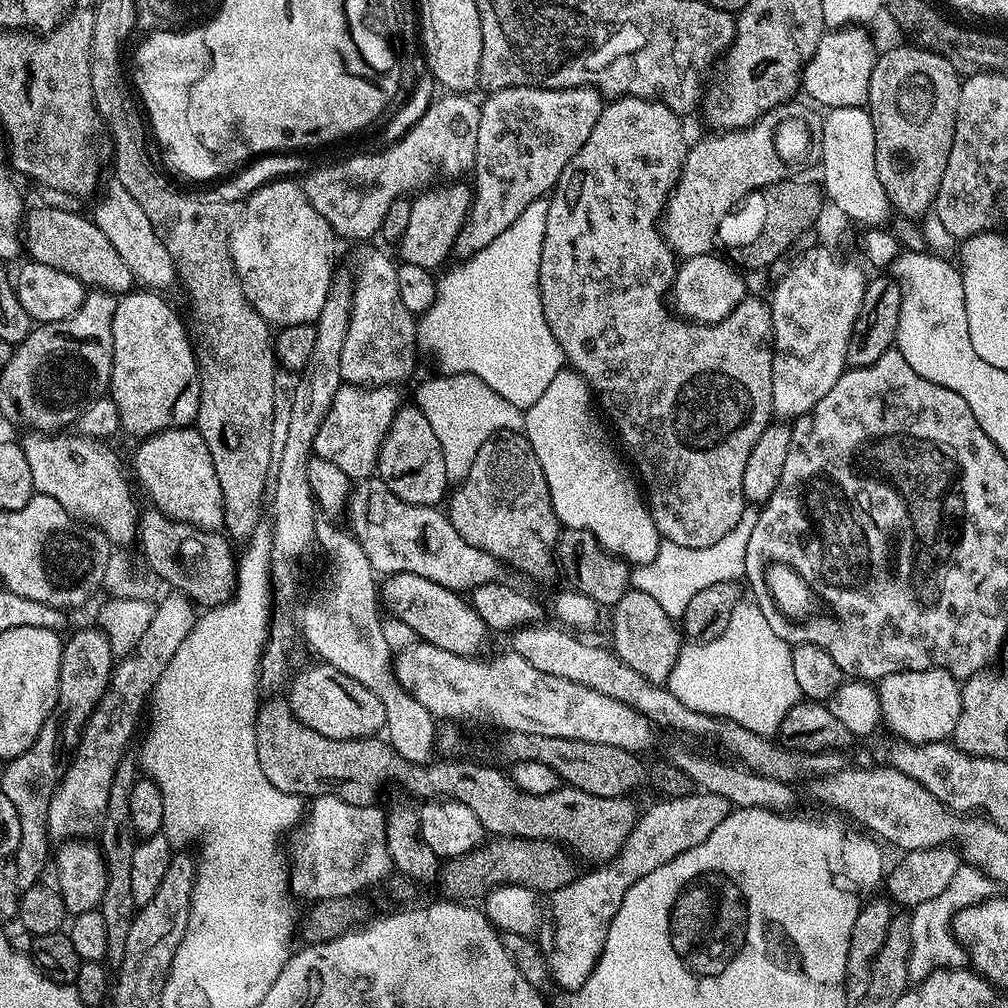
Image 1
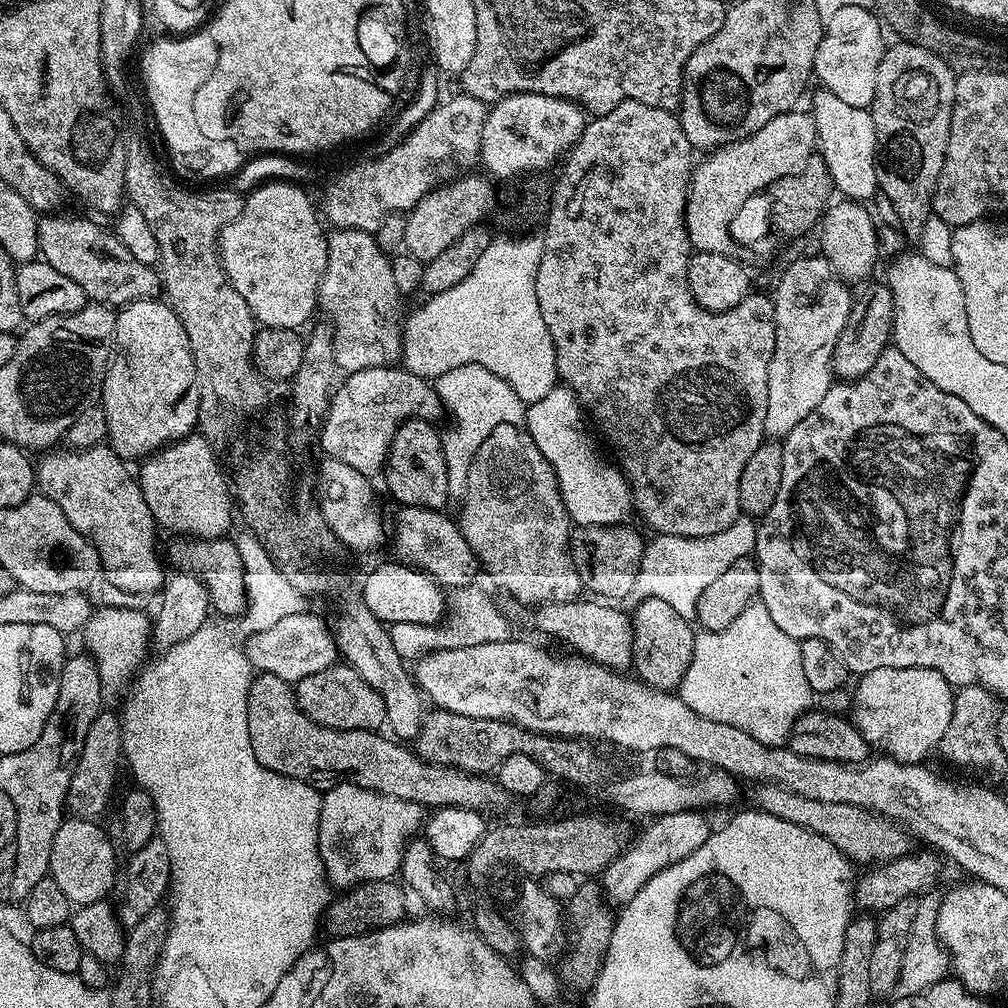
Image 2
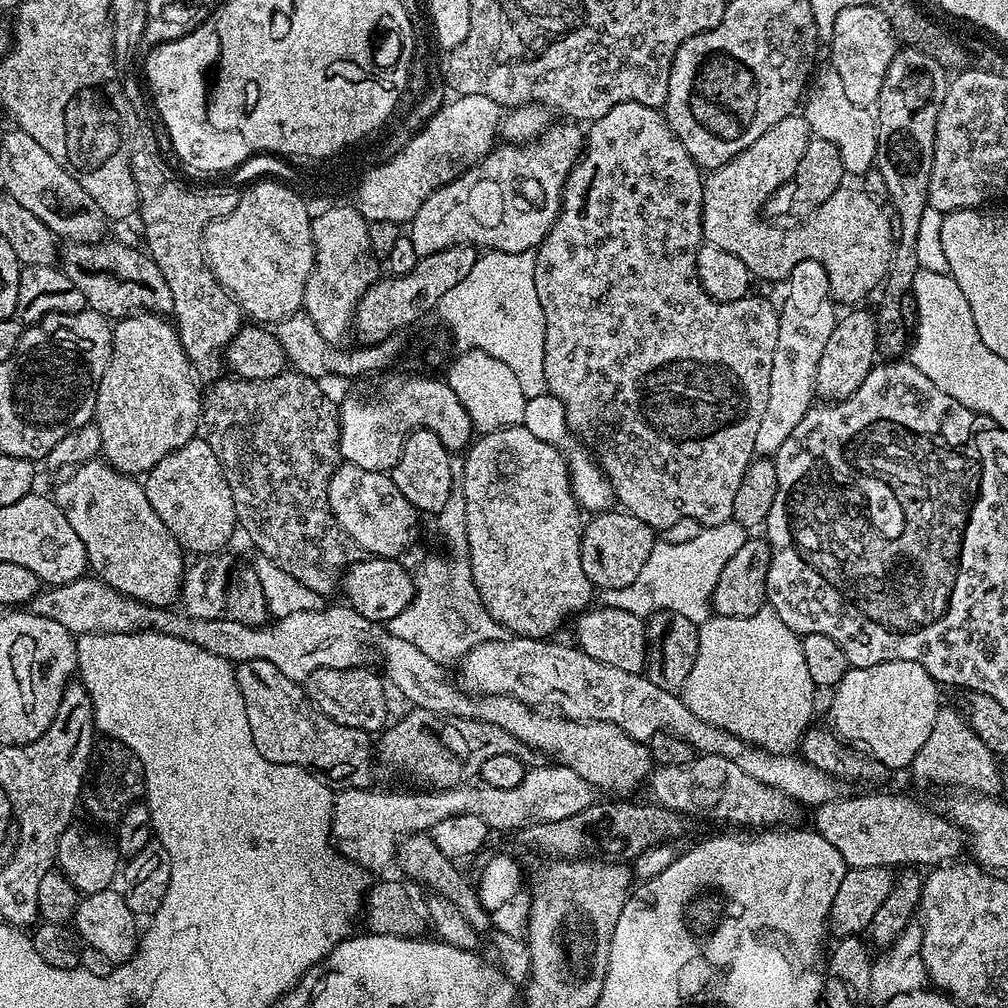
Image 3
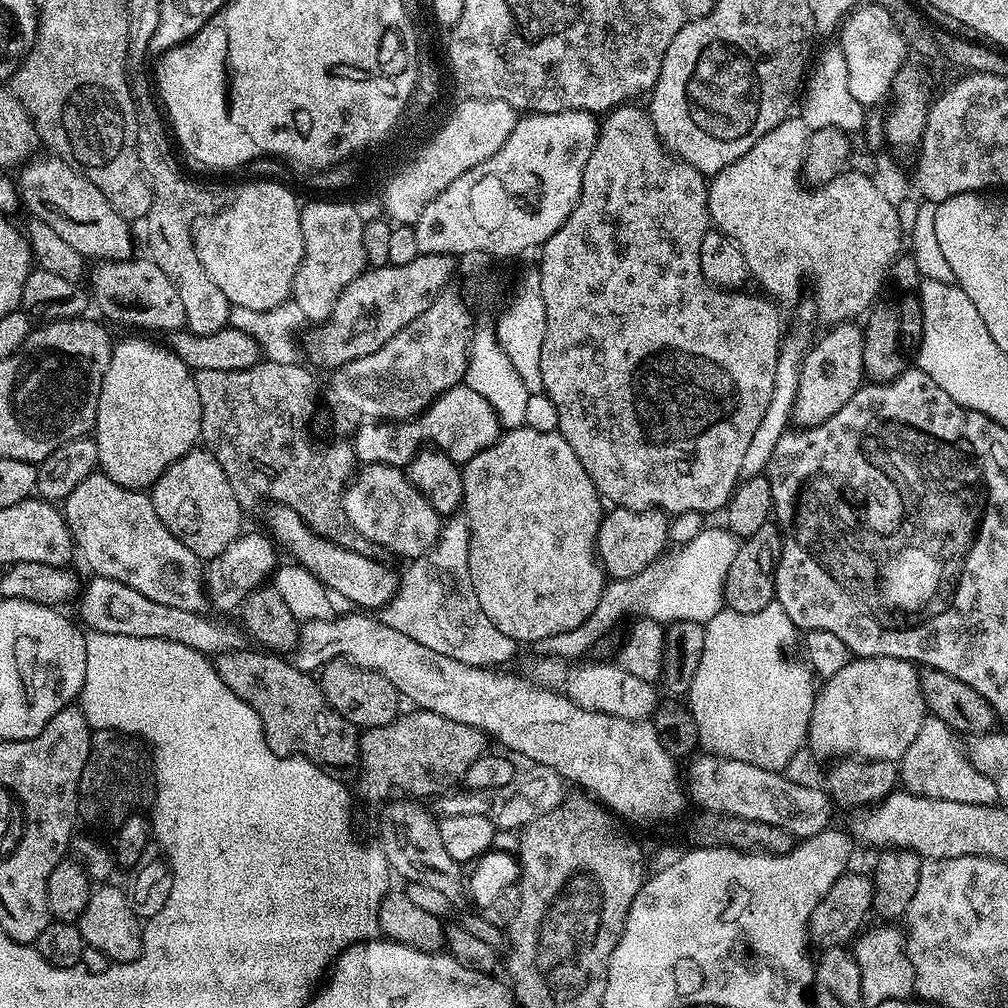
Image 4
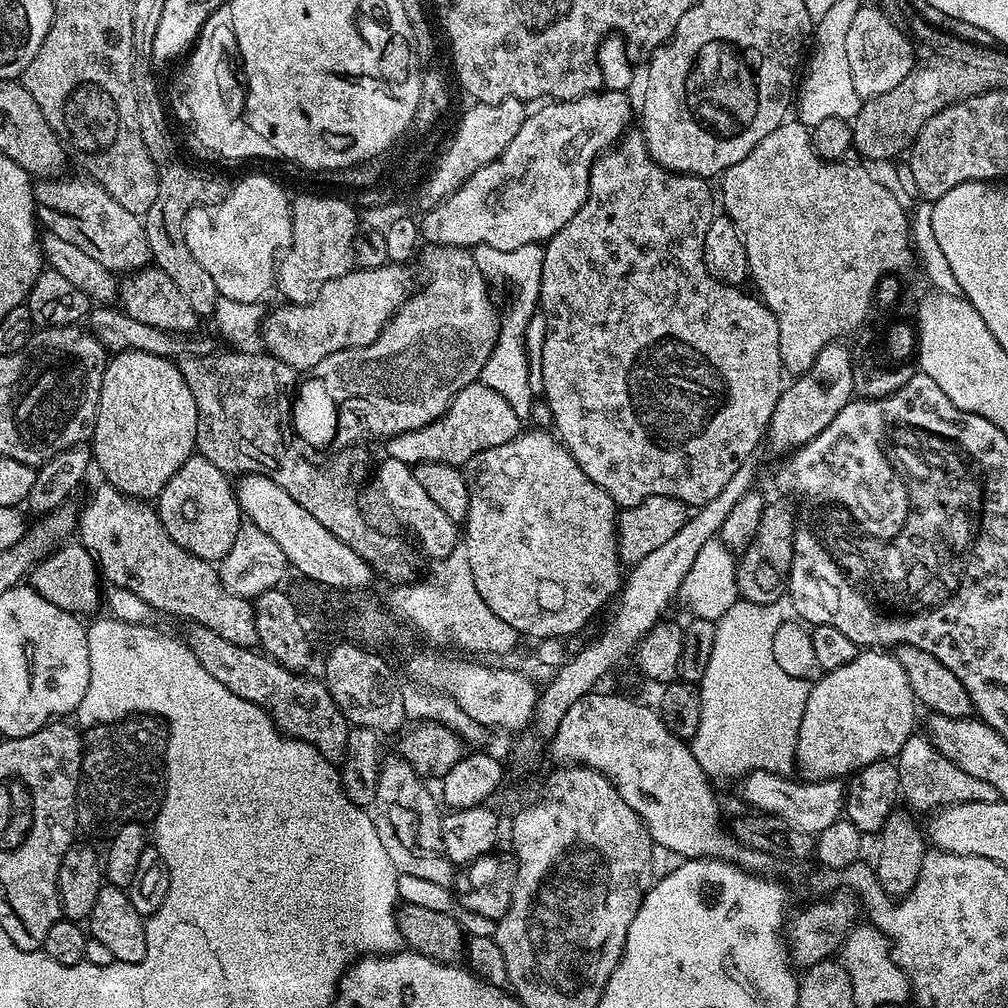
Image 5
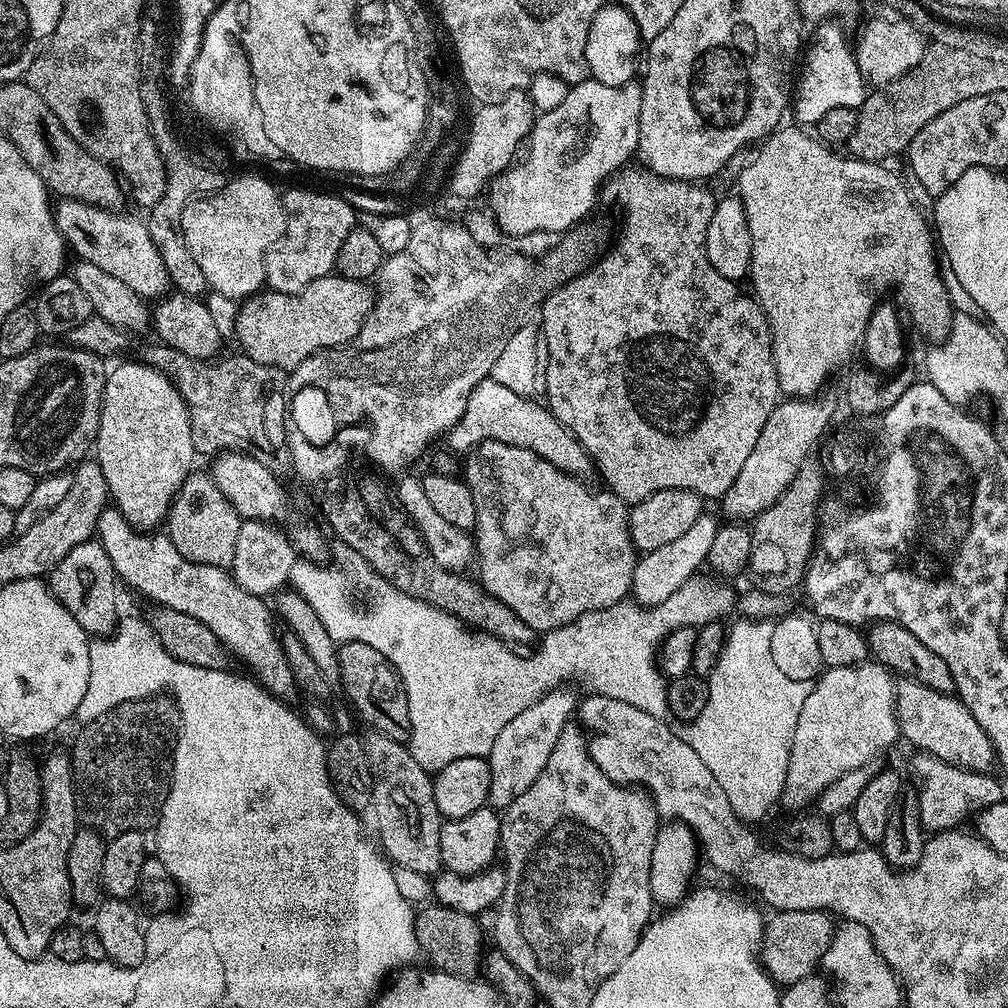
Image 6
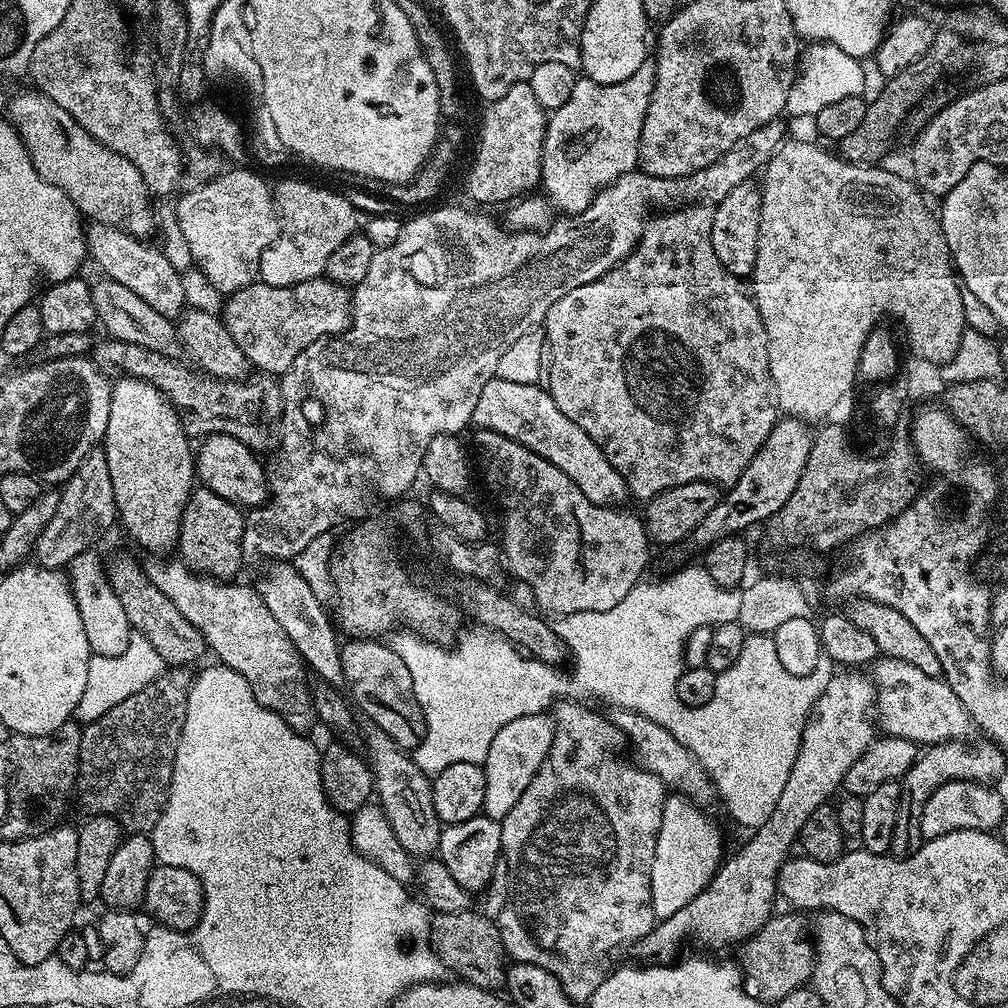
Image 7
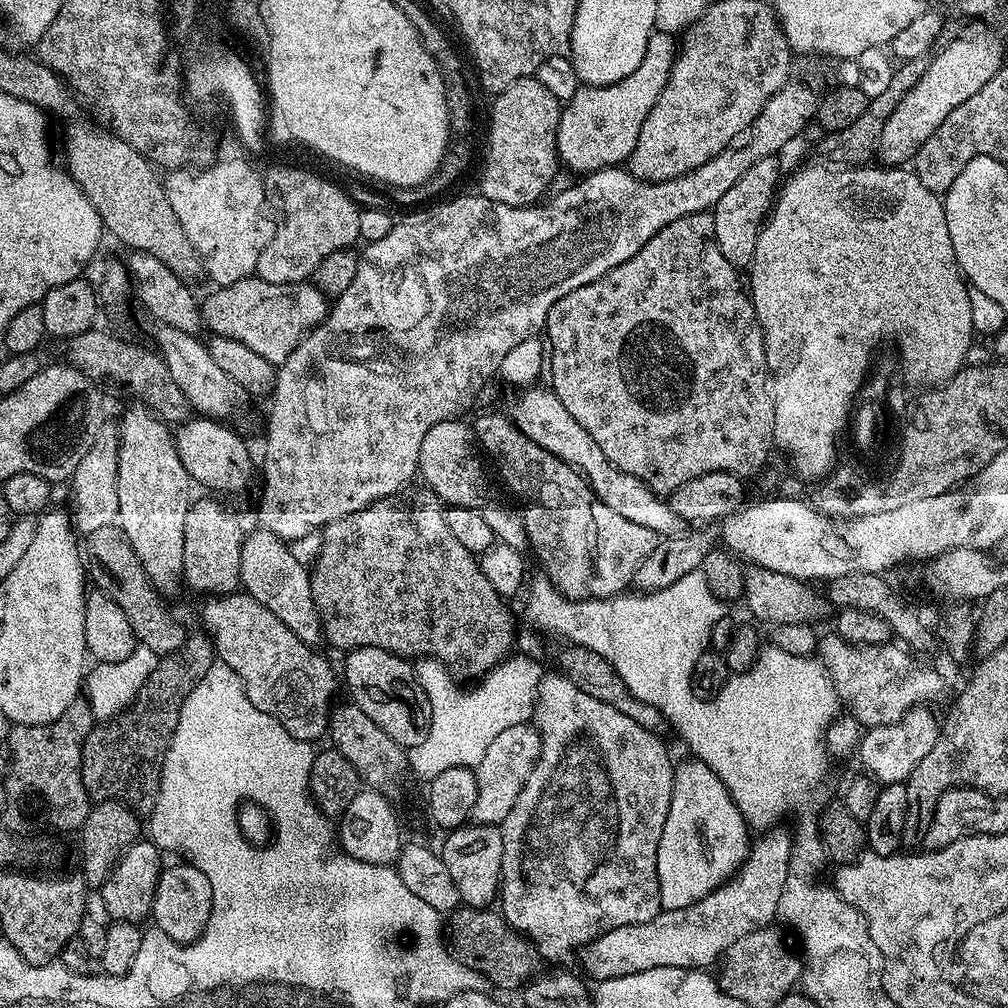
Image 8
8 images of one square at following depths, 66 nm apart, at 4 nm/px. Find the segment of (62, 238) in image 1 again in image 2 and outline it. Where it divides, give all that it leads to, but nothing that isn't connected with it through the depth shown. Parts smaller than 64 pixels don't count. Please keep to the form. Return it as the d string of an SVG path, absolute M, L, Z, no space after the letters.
M44 214L39 217L38 242L40 256L54 270L78 282L89 301L109 306L132 304L135 300L151 300L162 292L157 269L146 262L138 262L134 254L116 237L115 231L99 228L92 220L80 216Z

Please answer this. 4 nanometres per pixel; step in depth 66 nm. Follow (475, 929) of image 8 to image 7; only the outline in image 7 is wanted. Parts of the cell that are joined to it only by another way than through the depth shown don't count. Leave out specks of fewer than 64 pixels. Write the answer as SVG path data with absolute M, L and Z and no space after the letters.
M475 910L458 914L435 913L428 925L428 943L431 944L441 965L456 975L453 977L479 988L493 987L492 975L501 971L500 956L502 957L500 930L496 927L495 919L488 917L487 920L482 913Z

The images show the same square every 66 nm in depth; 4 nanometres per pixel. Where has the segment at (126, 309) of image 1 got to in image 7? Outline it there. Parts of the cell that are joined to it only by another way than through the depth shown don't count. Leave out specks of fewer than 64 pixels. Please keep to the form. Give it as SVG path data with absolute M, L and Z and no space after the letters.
M125 376L117 379L112 386L110 394L110 422L106 422L106 434L102 441L102 447L106 454L106 466L110 466L110 486L114 486L114 502L116 503L116 515L118 517L119 527L124 527L128 531L128 536L140 548L152 552L148 554L166 554L177 547L180 539L180 519L182 518L182 510L186 506L186 502L190 498L190 494L194 491L194 485L197 483L196 462L194 459L194 448L190 443L190 437L182 423L182 417L172 403L168 401L168 397L160 392L154 385L145 380L139 380L133 376Z

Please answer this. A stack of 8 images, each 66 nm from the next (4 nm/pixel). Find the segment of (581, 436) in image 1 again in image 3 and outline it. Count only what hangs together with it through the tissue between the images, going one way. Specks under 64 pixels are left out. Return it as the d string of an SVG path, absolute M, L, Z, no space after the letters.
M550 394L527 397L522 427L530 430L530 434L534 434L534 438L538 438L542 442L550 442L555 448L566 454L572 492L576 495L576 500L585 513L607 512L613 507L612 487L606 474L596 463L593 453L581 446L574 433L568 429L566 410L562 406L562 402L558 402L558 398L554 398Z

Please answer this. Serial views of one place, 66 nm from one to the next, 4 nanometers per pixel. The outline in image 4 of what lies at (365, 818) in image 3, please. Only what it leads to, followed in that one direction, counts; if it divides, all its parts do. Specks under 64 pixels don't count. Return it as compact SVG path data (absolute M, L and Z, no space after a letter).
M530 764L526 767L528 768L517 771L516 776L510 782L496 787L495 790L449 790L435 797L435 815L440 818L455 818L462 814L478 814L478 818L487 818L498 830L504 830L504 828L523 829L524 826L532 824L540 817L544 817L550 810L559 808L568 794L568 790L564 788L566 787L566 781L556 770L541 764Z

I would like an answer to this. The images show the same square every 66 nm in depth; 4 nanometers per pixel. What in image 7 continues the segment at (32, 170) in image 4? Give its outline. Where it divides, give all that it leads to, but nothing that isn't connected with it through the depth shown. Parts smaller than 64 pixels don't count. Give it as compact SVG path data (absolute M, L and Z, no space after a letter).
M89 223L86 228L88 241L88 256L101 268L103 275L114 282L122 282L133 294L138 294L142 302L154 306L158 314L169 318L176 318L185 311L184 304L184 279L185 277L174 266L166 254L161 252L155 243L139 236L131 236L114 226L105 224Z

